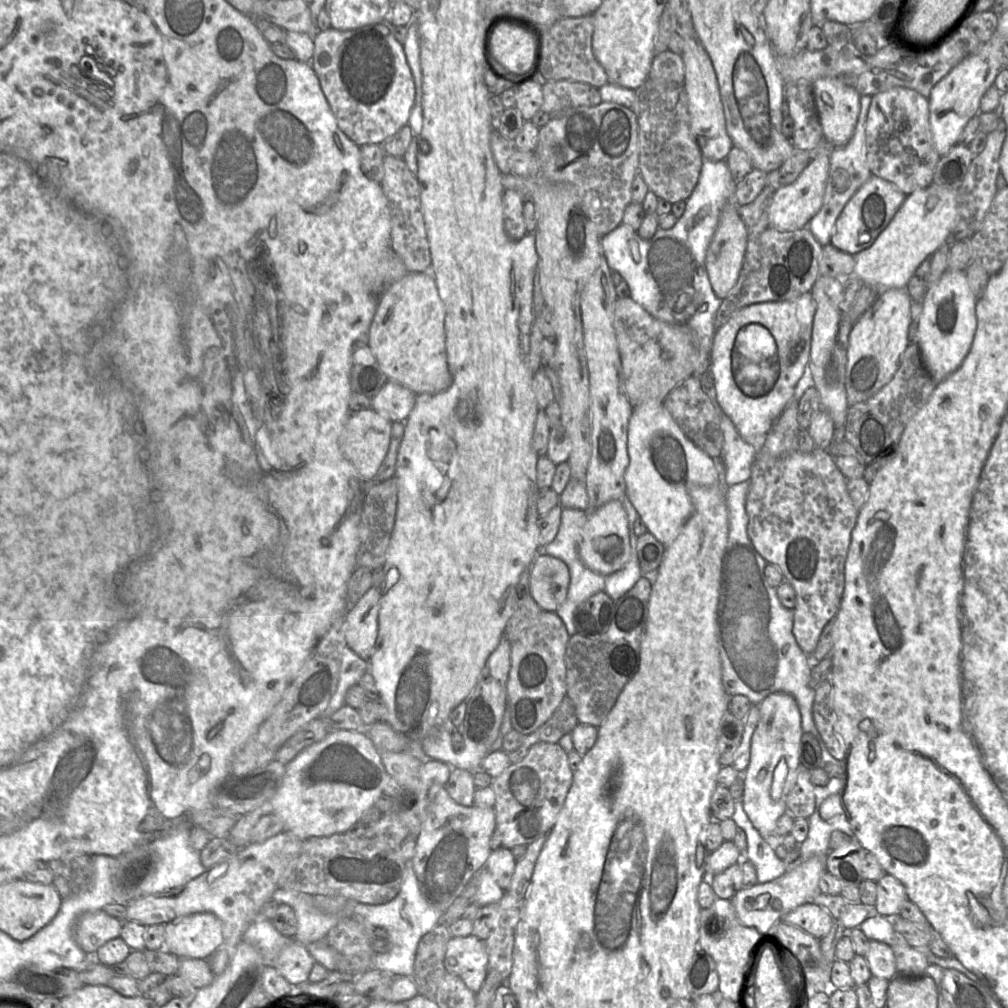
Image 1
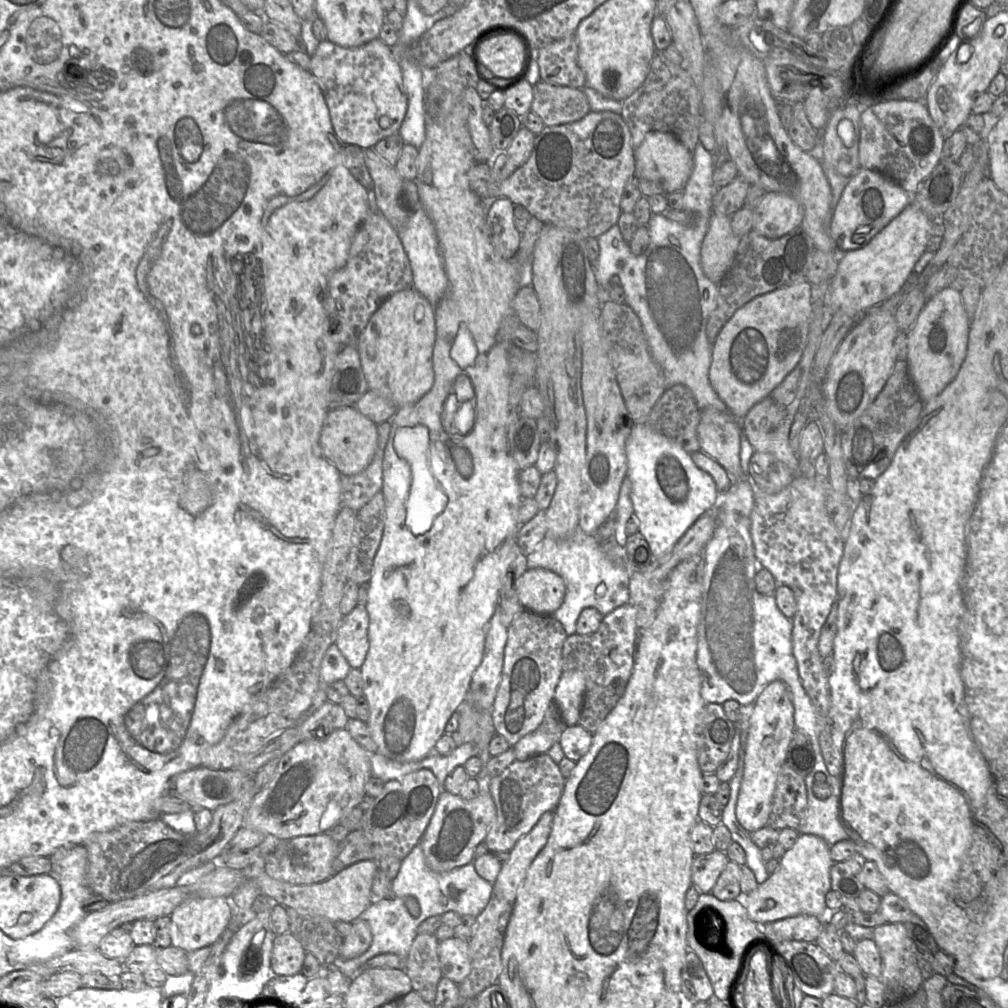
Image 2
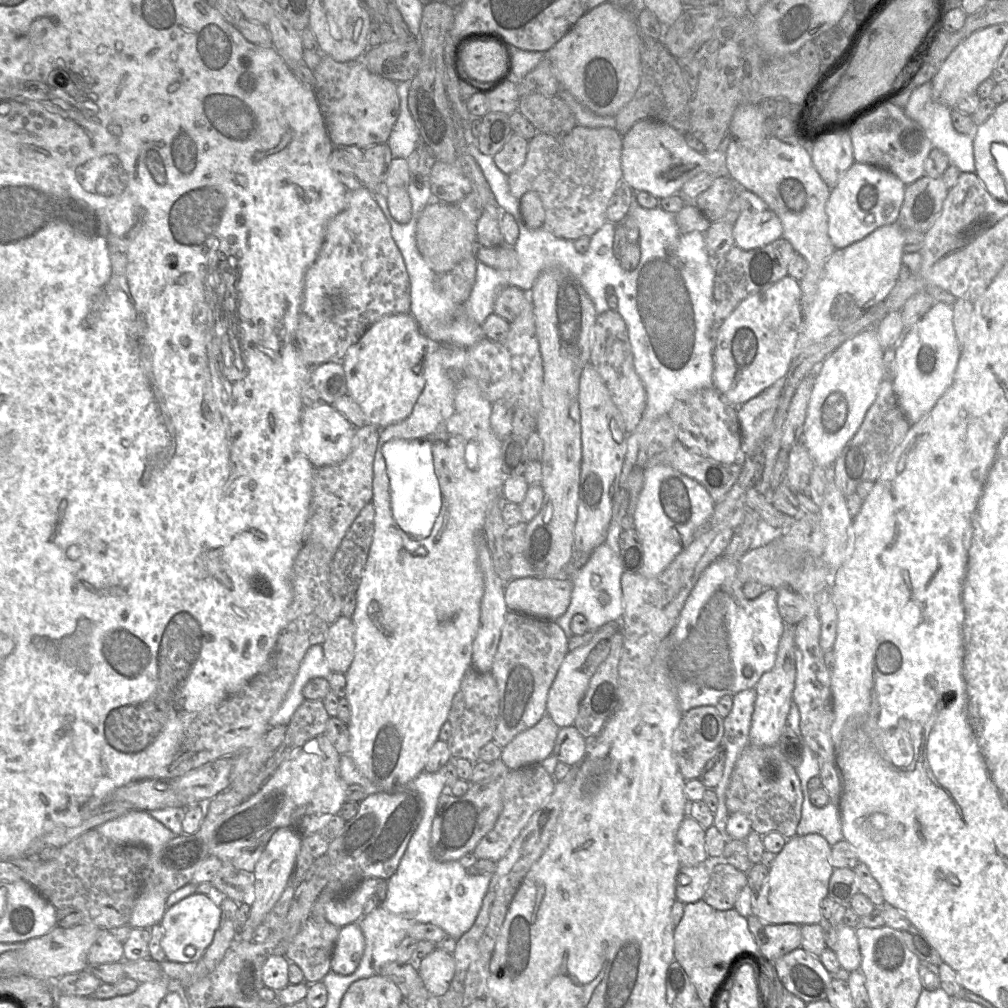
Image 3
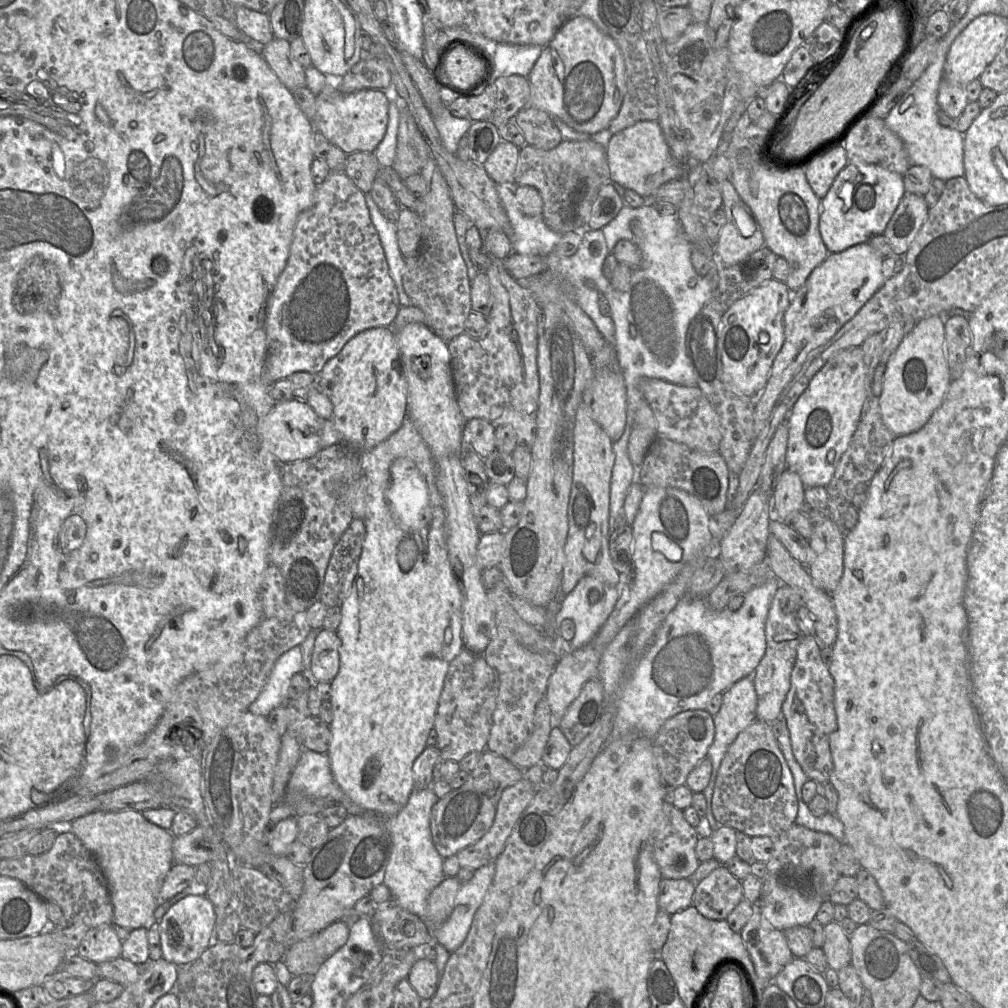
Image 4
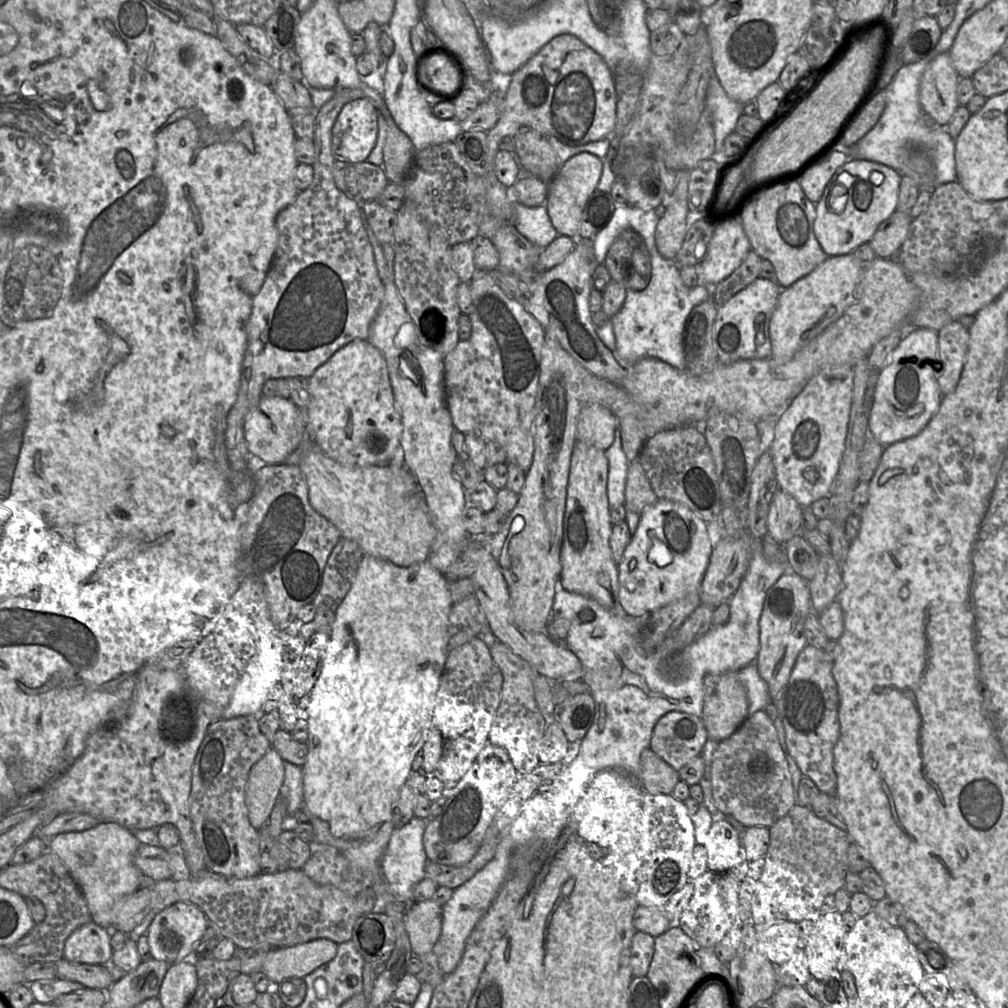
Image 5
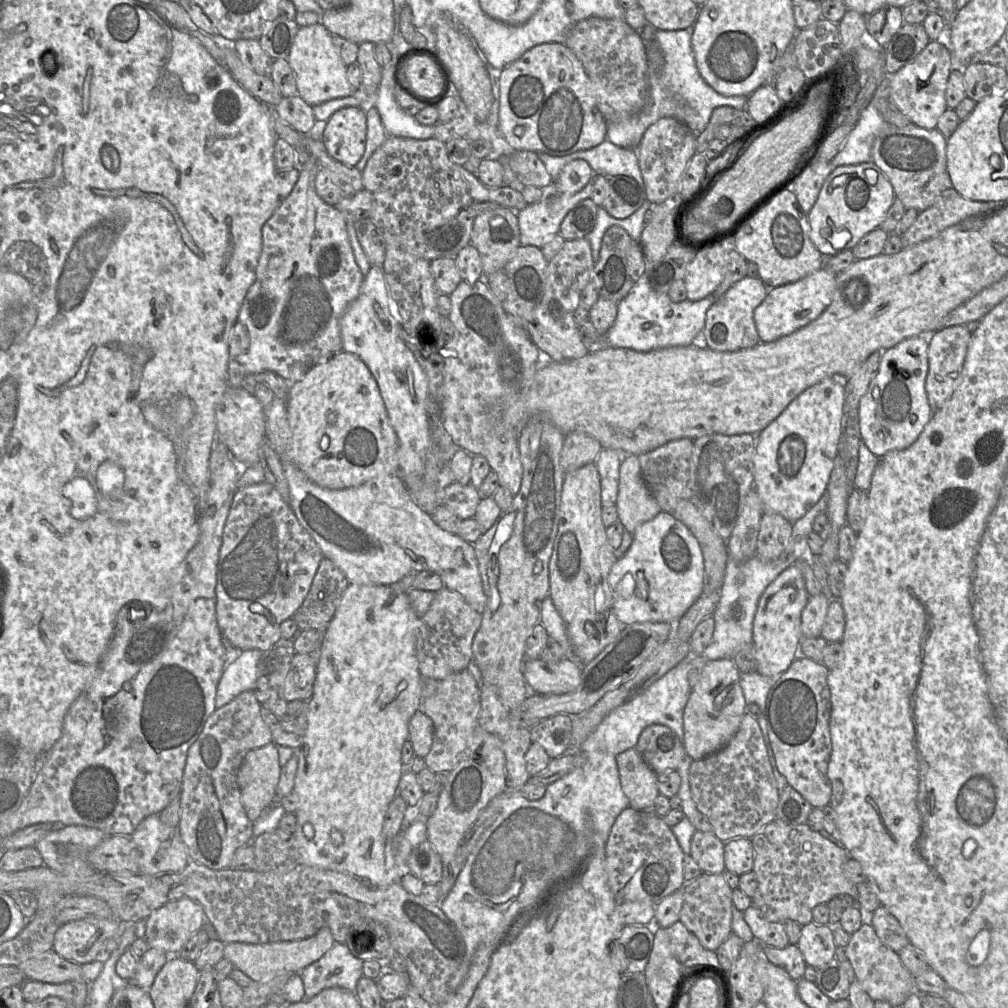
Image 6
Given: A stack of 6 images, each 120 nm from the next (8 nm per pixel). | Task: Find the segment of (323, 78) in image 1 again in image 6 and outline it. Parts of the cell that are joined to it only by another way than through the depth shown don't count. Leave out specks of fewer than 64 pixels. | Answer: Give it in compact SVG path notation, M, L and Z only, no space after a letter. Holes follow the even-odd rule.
M345 107L329 118L321 140L333 159L355 166L364 154L366 135L366 111L360 107Z

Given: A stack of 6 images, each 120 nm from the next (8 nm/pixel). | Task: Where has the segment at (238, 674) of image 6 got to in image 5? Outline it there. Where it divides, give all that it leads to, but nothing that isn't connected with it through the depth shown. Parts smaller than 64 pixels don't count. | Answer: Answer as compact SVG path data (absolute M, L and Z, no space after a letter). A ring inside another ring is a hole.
M269 645L248 665L238 682L222 716L233 716L261 710L270 688L280 679L282 645Z

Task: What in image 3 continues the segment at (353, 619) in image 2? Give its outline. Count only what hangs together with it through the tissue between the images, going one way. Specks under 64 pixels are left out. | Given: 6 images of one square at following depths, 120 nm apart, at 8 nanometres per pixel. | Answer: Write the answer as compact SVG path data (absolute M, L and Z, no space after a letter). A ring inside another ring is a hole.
M340 616L330 624L323 653L330 669L335 673L345 673L355 655L355 626L351 617Z

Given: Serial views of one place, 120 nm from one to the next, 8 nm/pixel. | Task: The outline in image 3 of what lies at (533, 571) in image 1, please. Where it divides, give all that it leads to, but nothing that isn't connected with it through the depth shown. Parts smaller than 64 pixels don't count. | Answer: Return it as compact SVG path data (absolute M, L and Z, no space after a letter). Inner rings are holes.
M566 576L518 578L505 585L504 598L510 611L556 621L567 611L572 589L573 583Z

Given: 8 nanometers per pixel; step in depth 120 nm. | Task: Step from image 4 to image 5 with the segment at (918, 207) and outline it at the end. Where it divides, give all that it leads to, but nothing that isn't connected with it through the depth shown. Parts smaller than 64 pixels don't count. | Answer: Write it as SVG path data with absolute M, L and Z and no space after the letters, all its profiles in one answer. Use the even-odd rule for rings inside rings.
M895 211L879 225L868 242L877 258L887 259L901 248L912 220L909 213Z

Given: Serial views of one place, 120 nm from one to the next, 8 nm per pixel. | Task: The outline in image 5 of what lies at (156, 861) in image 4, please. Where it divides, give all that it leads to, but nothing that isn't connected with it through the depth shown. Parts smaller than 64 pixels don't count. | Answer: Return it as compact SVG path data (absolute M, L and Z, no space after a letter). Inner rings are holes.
M99 822L91 828L61 833L48 840L49 851L60 858L78 884L92 921L110 929L115 902L154 882L143 875L134 863L140 844L135 831L116 822Z

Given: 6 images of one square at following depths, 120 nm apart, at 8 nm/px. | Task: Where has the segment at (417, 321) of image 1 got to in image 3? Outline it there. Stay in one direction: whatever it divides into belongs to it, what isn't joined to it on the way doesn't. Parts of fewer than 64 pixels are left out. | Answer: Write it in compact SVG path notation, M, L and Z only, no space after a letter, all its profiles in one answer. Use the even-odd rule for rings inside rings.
M408 312L382 317L348 348L340 360L348 395L360 406L367 425L381 429L409 415L425 385L424 360L429 342Z

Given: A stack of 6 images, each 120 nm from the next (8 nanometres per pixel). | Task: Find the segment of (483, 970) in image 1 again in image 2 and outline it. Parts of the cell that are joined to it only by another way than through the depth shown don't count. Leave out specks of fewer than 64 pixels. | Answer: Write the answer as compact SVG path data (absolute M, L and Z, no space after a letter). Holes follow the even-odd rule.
M453 937L438 945L441 980L448 980L458 988L471 972L468 943Z

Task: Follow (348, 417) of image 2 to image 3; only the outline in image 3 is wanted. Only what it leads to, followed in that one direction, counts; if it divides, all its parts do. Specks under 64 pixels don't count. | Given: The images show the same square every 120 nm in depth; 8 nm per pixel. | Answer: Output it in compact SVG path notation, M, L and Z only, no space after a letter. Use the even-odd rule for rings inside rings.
M321 403L315 407L304 407L296 447L315 468L336 465L350 454L355 431L351 422L332 404Z

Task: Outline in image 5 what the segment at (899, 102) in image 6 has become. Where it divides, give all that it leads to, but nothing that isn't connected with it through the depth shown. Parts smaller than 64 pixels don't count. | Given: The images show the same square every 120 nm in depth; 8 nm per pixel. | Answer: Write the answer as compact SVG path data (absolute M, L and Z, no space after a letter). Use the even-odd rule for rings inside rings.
M949 52L937 55L925 69L919 86L919 103L925 114L939 126L946 126L958 108L957 84L960 76L956 72Z

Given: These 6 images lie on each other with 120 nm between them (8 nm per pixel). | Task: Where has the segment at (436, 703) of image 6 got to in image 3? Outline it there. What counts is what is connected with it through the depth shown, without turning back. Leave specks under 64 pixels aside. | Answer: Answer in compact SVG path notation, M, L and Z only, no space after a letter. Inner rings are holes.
M469 669L462 679L460 689L455 694L448 721L452 727L450 738L446 741L451 752L451 760L467 759L473 765L480 762L480 750L493 740L499 710L497 685L491 673Z

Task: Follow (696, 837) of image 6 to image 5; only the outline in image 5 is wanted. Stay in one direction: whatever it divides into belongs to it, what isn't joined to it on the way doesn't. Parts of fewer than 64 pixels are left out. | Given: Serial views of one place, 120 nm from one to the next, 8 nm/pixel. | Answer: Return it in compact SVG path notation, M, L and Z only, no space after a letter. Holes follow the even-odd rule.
M711 828L702 844L707 856L707 869L713 872L728 872L737 862L735 835L724 828Z

